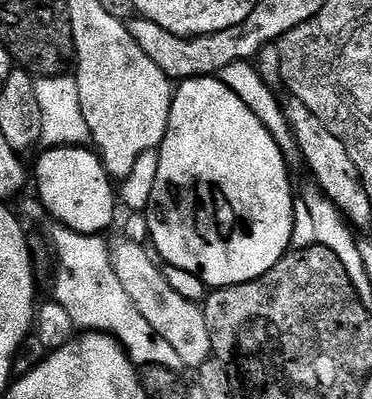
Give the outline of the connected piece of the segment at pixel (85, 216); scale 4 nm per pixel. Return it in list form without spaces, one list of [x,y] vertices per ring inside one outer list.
[[[76,144],[47,147],[45,151],[38,165],[32,168],[32,180],[38,183],[36,195],[46,208],[47,217],[80,234],[96,236],[109,233],[114,224],[116,184],[106,173],[102,157],[93,147]]]

